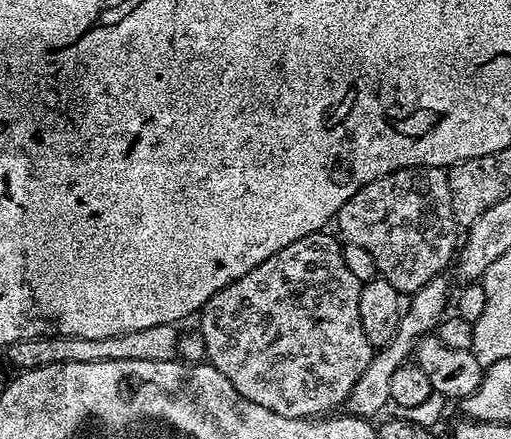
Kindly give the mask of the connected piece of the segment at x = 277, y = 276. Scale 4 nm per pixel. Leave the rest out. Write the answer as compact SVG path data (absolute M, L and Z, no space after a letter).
M328 231L306 235L258 263L258 267L204 304L198 317L198 332L204 341L205 358L250 403L258 403L266 411L309 419L327 414L347 400L374 356L374 347L366 339L366 331L362 331L362 315L358 315L361 284L354 271L346 267L339 240L336 242Z

